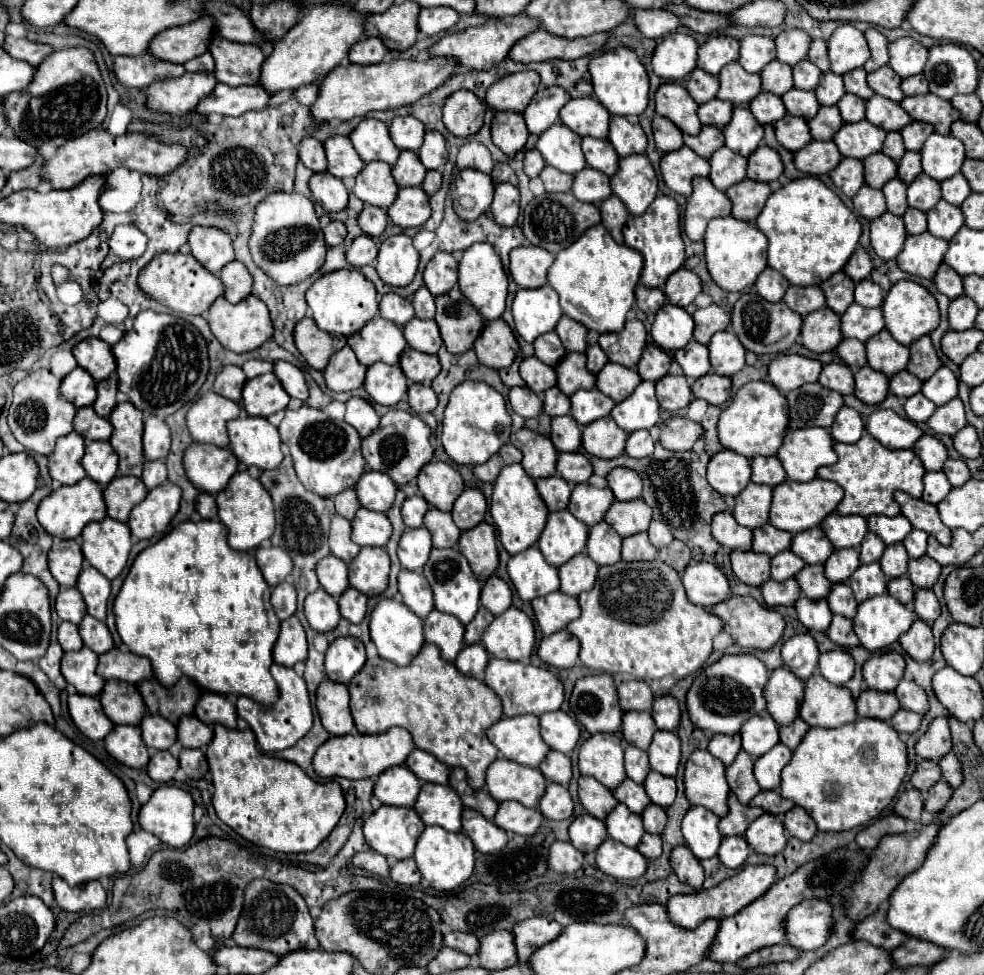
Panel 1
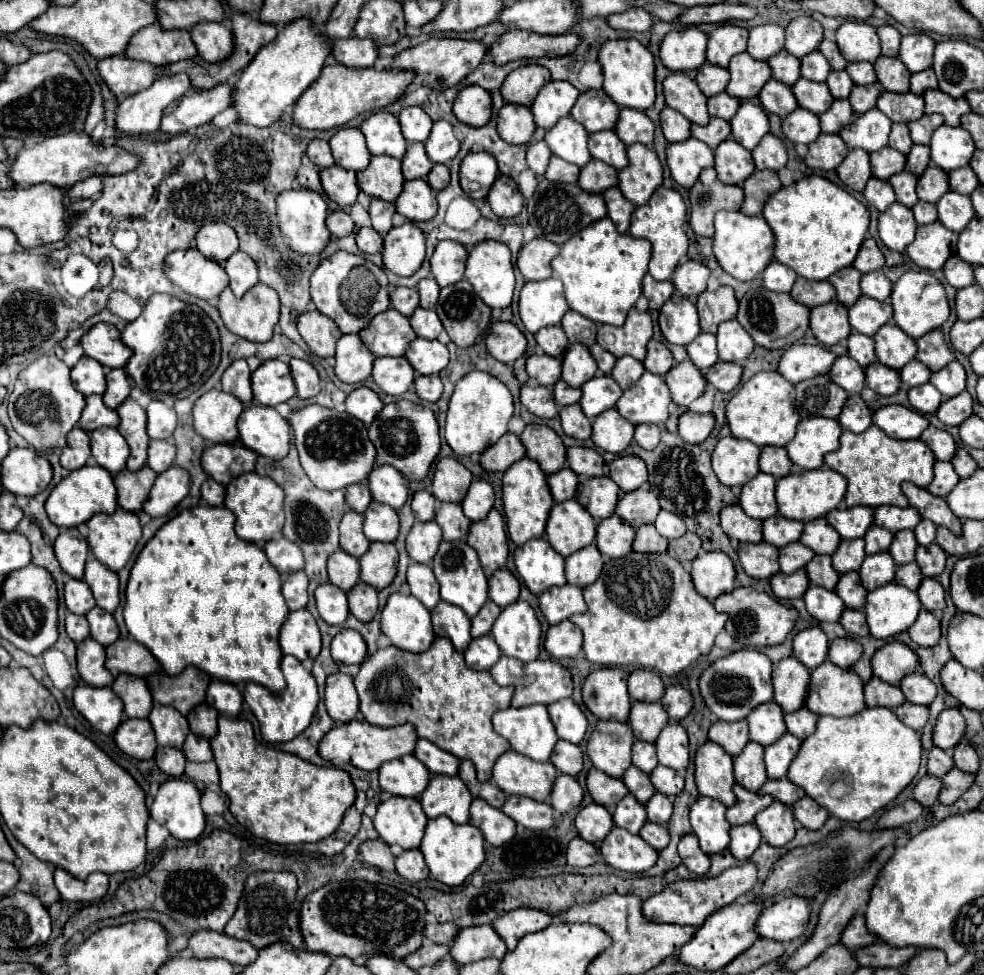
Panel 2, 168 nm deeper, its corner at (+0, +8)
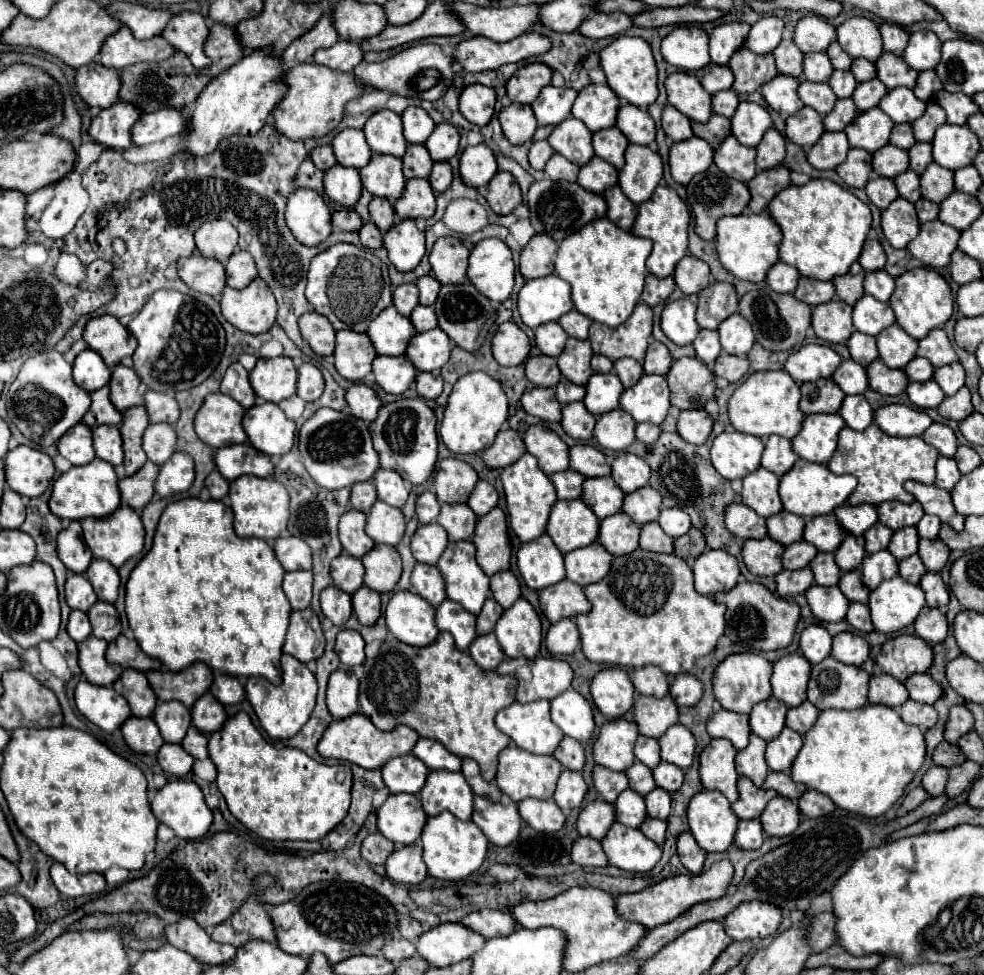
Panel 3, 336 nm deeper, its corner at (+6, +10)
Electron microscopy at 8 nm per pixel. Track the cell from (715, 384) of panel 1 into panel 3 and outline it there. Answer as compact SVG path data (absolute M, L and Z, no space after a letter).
M722 352L718 356L718 360L714 362L714 374L718 378L726 378L728 382L738 382L750 368L750 362L748 358L740 358L740 356L732 356L732 354L726 354Z

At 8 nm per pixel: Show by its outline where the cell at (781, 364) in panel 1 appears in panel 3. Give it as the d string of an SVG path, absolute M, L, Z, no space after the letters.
M808 344L794 352L786 362L786 372L798 382L812 382L814 378L830 378L834 370L842 364L840 354L830 346Z

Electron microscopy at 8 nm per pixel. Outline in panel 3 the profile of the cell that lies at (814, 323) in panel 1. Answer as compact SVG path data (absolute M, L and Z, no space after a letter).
M830 300L828 304L816 306L814 312L812 312L812 328L814 328L818 338L822 338L822 340L826 340L830 344L838 344L838 342L846 344L848 338L854 332L854 326L852 326L852 306L848 306L842 300Z

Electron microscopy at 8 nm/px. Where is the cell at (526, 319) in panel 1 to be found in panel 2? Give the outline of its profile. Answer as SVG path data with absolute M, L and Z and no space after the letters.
M546 278L542 282L526 282L520 292L520 320L532 334L544 326L560 324L568 312L562 282Z

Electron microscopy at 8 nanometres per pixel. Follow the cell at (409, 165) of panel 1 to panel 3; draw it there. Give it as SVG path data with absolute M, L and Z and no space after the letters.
M410 144L404 158L404 176L406 180L410 178L428 178L430 170L434 166L428 150L424 144Z

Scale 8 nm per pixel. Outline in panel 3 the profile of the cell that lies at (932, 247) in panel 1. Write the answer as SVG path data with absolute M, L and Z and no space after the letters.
M932 220L920 226L920 234L908 244L908 250L930 268L944 268L958 248L958 238L960 230L940 220Z

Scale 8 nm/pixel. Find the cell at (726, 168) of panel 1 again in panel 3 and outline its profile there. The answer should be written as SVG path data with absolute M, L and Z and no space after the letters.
M728 136L714 154L714 164L732 174L732 178L748 182L756 176L756 148L742 146L734 136Z

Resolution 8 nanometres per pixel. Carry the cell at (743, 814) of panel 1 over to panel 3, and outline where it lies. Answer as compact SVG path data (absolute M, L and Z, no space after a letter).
M740 776L738 780L738 790L740 790L740 798L732 804L734 814L740 820L750 820L750 818L760 818L762 810L766 808L766 804L778 796L776 790L764 790L754 786L752 780L748 780L746 776Z

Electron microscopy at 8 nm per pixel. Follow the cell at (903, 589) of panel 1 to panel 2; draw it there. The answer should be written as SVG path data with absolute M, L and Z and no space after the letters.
M910 562L906 566L898 566L896 568L896 582L906 586L906 588L910 588L910 590L916 590L920 586L922 578L924 576L922 576L922 572L920 572L916 562Z

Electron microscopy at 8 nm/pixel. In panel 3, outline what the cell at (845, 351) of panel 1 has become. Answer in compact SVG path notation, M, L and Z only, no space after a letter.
M854 332L848 340L848 348L850 348L852 360L858 362L860 366L868 366L870 362L874 362L878 358L878 348L876 348L876 338L874 336Z

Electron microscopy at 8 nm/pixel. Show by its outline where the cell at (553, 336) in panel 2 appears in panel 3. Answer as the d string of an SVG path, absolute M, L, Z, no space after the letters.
M548 322L536 328L536 346L540 352L562 352L568 336L558 322Z

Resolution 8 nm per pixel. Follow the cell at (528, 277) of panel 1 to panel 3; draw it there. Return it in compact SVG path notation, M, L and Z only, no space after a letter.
M536 234L520 254L522 276L528 280L528 278L542 278L552 274L556 250L558 250L558 244L552 238L544 234Z

